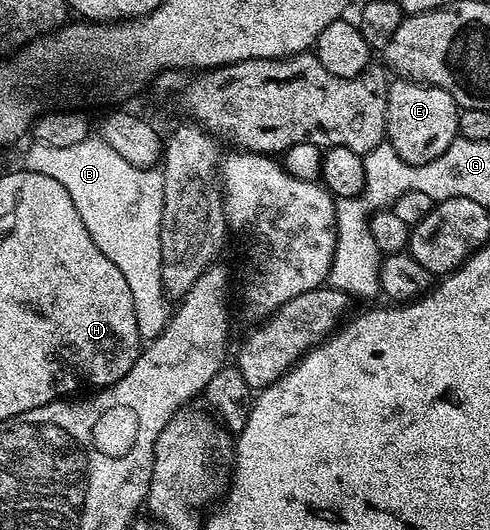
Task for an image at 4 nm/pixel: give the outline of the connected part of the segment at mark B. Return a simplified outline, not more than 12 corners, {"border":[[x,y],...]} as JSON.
{"border":[[100,139],[31,145],[131,287],[142,342],[169,324],[162,170]]}

